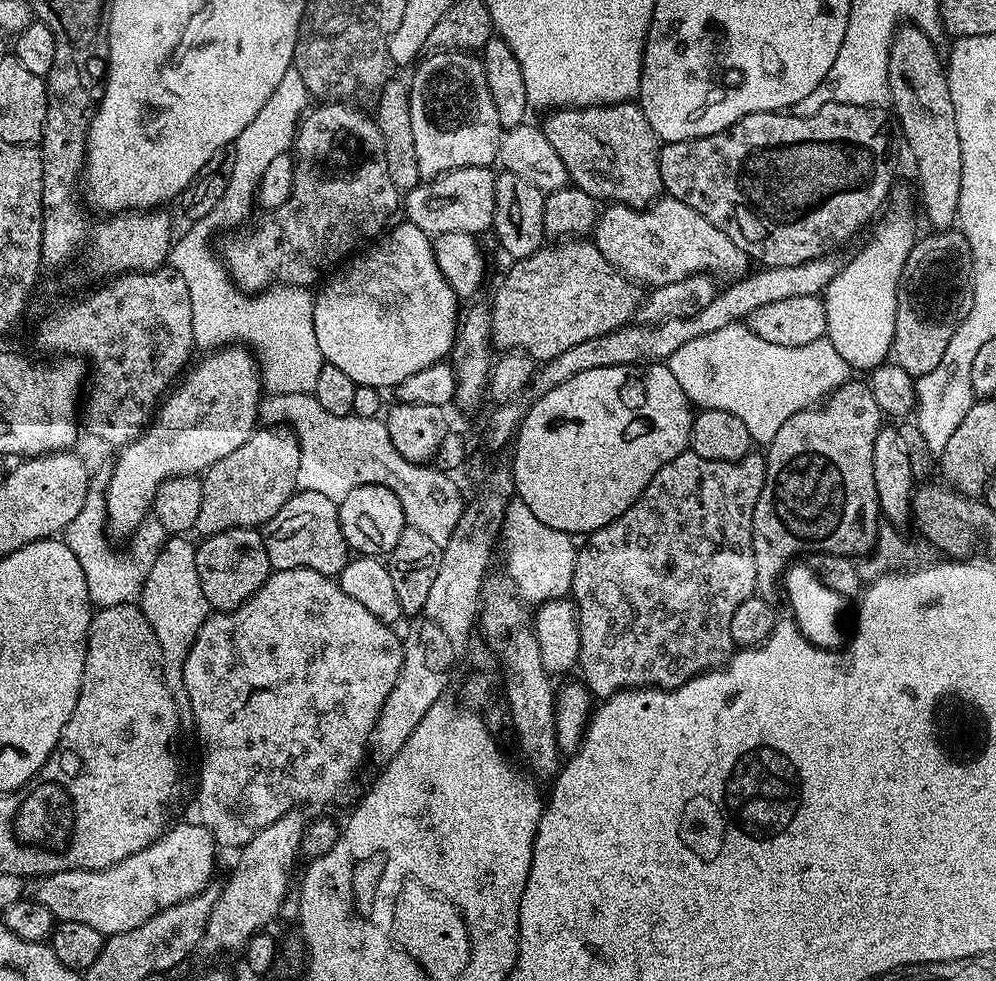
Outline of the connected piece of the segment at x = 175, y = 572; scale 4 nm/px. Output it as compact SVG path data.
M186 536L169 537L154 560L141 592L140 607L145 618L150 622L158 640L160 666L167 689L175 698L181 721L192 717L189 695L184 689L184 666L186 654L197 636L198 630L208 619L211 608L206 602L198 579L196 547Z

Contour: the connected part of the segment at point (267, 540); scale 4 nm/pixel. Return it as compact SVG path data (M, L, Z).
M314 490L293 492L286 506L282 506L282 510L270 518L263 538L266 554L277 572L309 568L334 578L350 559L350 549L341 530L337 501L328 498L326 494L314 494Z

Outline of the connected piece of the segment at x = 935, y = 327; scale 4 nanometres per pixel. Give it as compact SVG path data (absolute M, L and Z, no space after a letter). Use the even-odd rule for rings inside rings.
M936 230L928 235L932 236L917 239L898 282L894 342L890 353L894 363L913 378L930 374L930 370L942 362L942 354L946 354L954 330L958 330L972 308L972 255L964 233Z

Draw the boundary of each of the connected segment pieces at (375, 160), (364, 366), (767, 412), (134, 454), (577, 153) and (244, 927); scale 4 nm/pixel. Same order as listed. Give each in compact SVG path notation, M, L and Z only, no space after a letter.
M320 102L315 106L309 107L304 117L300 120L299 128L296 130L290 198L286 198L286 202L282 202L282 206L265 211L263 213L264 217L257 222L256 229L245 227L243 230L233 231L231 234L223 237L225 240L224 252L222 251L222 263L228 269L228 275L231 276L233 284L241 292L245 294L259 294L265 288L269 287L270 282L294 284L297 286L312 286L312 283L319 278L320 272L326 271L327 268L333 267L332 269L335 269L341 263L339 260L343 256L345 258L351 257L359 249L356 248L359 244L365 243L364 245L367 245L369 242L375 241L389 227L390 221L393 219L391 216L395 212L397 215L398 209L402 204L402 194L394 186L394 182L390 182L390 170L386 166L386 154L384 153L382 134L378 130L375 119L369 113L367 116L360 108L363 107L357 106L352 102Z
M407 222L399 223L393 223L367 249L369 252L365 256L360 256L361 254L353 255L350 260L352 265L349 268L341 267L335 273L337 276L320 293L317 291L314 296L314 335L318 337L318 350L322 350L325 361L334 366L338 366L338 370L343 370L345 374L350 374L350 378L357 385L365 384L371 388L381 390L387 390L387 388L388 390L395 389L396 385L402 382L402 378L406 378L410 374L418 374L418 370L426 370L426 366L434 366L435 364L441 363L452 351L452 343L456 337L456 325L458 323L458 311L456 312L458 297L456 291L446 282L442 270L438 270L438 262L434 258L432 240L428 233L418 230L418 226L414 226L413 224Z
M744 322L686 342L666 363L697 409L717 408L742 418L753 438L770 438L786 418L821 403L850 379L847 362L826 338L806 342L806 346L774 346L758 338Z
M229 346L209 351L201 356L204 357L200 361L197 359L179 377L175 387L161 399L156 415L144 433L134 442L119 449L120 457L112 468L112 478L107 479L104 495L108 528L113 533L136 532L138 526L149 519L156 492L162 486L162 482L175 476L194 476L207 472L210 466L214 466L214 462L238 450L238 446L242 446L242 442L246 442L246 438L250 438L258 427L262 381L255 355L247 347Z
M639 103L595 104L589 108L561 108L547 113L542 121L546 138L550 138L550 146L562 158L562 166L566 166L569 181L575 187L590 194L597 202L625 204L631 208L646 208L661 199L664 183L660 173L660 150L662 141L654 134L650 122L646 122L646 114Z
M293 810L282 814L278 822L270 822L266 830L258 830L250 842L246 842L243 848L239 849L236 865L232 868L232 873L228 876L228 881L224 884L224 889L219 889L214 910L210 910L210 922L206 922L204 936L200 940L199 951L205 952L208 956L216 956L219 952L239 953L244 945L250 942L250 938L257 932L267 929L268 923L279 917L280 907L284 897L289 895L288 875L292 872L292 863L301 851L304 832L307 830L310 820L303 816L303 811Z

